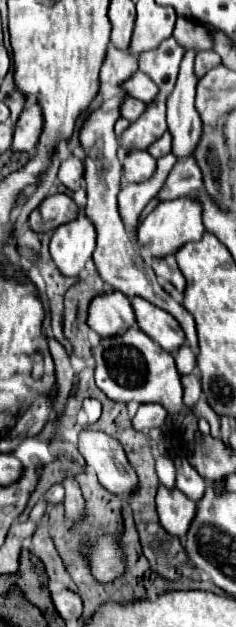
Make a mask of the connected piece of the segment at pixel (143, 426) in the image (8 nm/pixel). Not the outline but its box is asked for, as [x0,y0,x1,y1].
[132,403,168,433]

